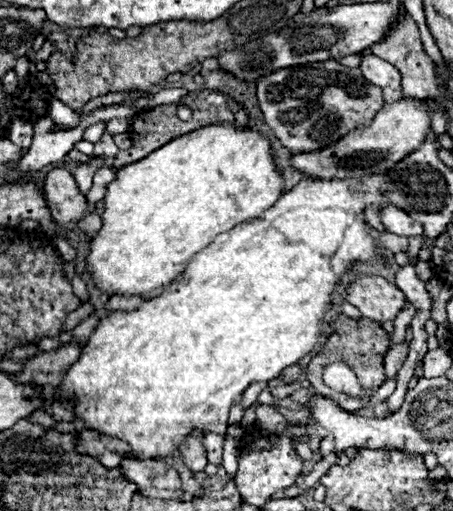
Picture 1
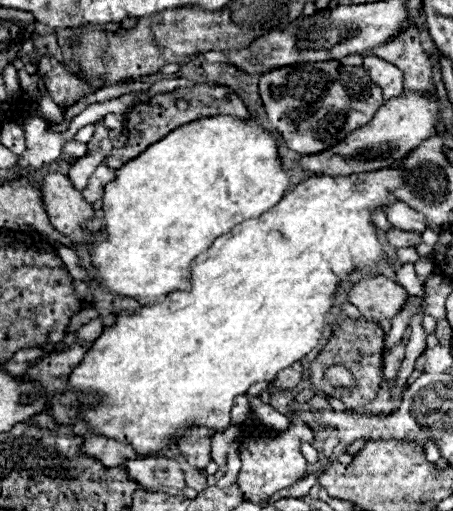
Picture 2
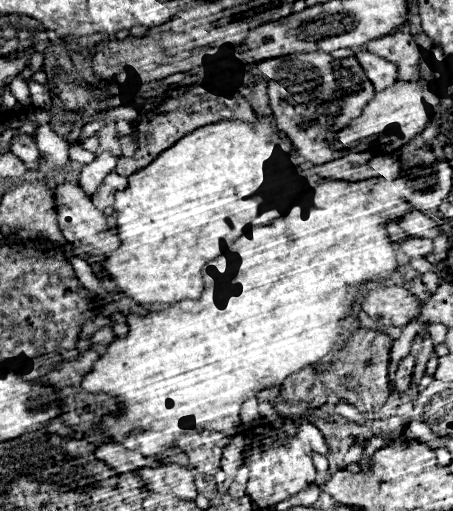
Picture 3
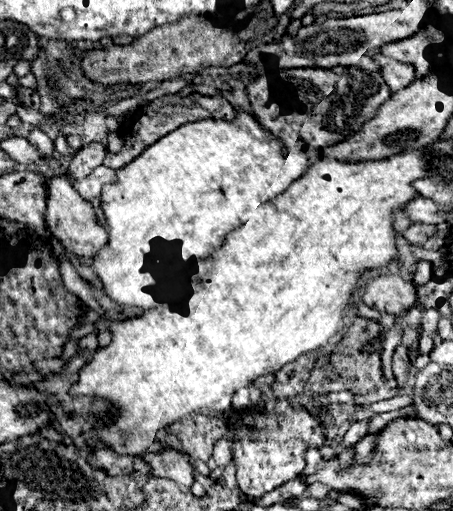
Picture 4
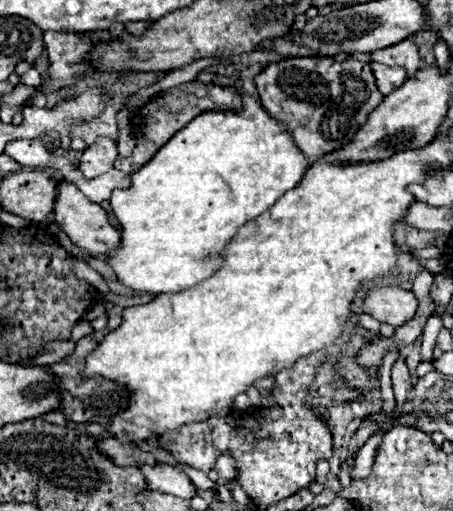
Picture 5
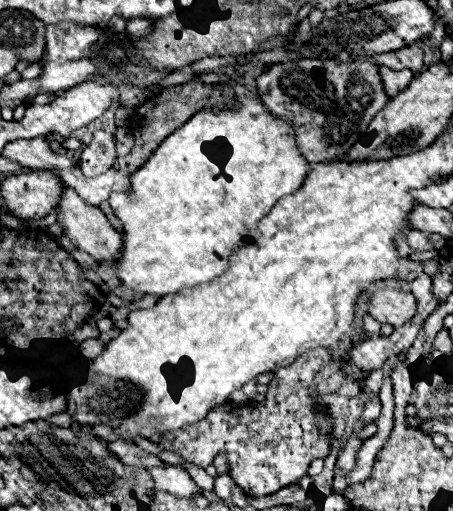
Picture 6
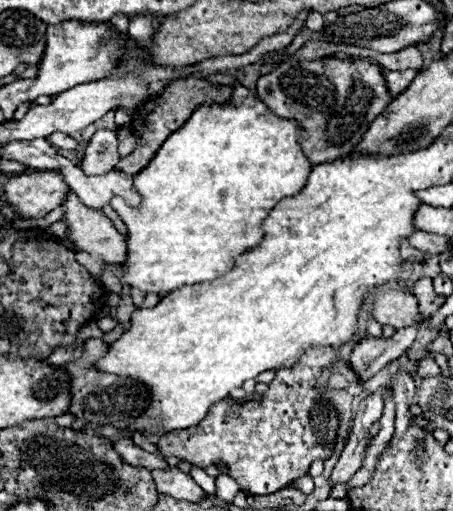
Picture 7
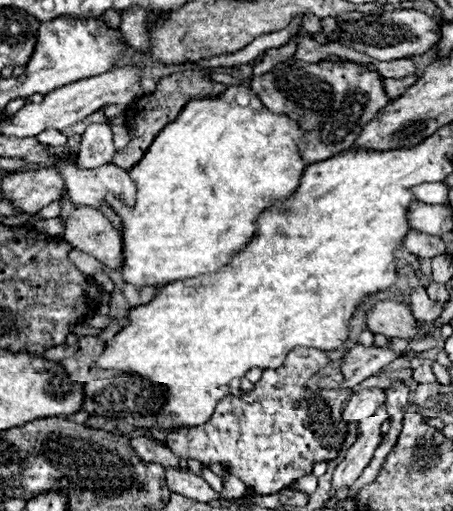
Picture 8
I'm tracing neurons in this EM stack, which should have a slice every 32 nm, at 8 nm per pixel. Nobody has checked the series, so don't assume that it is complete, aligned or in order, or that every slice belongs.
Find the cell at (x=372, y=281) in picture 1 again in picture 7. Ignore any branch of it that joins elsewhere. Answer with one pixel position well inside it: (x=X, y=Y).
(x=394, y=308)

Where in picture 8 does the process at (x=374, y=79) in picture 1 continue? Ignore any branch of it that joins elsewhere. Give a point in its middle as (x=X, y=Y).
(x=396, y=87)

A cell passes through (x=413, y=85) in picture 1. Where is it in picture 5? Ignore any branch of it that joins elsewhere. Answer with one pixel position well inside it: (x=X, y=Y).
(x=405, y=55)

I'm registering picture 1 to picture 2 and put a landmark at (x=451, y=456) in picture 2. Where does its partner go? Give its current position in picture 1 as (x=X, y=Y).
(x=451, y=461)

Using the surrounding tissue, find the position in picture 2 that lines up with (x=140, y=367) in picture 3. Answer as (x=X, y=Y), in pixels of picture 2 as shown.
(x=131, y=360)

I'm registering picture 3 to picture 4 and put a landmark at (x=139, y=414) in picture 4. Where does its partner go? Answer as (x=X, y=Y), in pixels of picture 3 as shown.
(x=154, y=410)

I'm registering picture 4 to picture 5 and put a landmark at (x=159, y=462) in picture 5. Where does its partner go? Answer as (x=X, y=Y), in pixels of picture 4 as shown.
(x=167, y=452)

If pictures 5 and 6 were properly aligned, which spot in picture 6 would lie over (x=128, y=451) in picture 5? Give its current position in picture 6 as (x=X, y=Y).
(x=131, y=451)

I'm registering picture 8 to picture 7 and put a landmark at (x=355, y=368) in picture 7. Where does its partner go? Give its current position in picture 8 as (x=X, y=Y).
(x=343, y=371)

